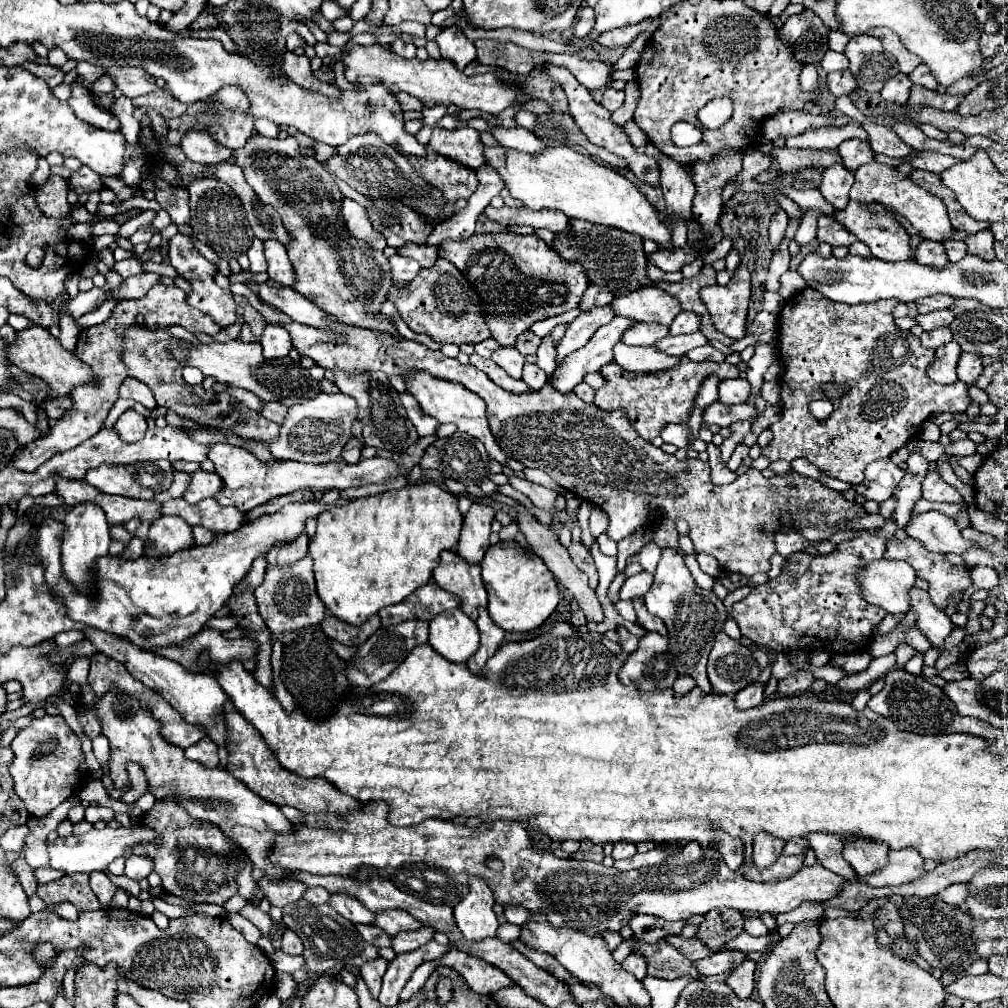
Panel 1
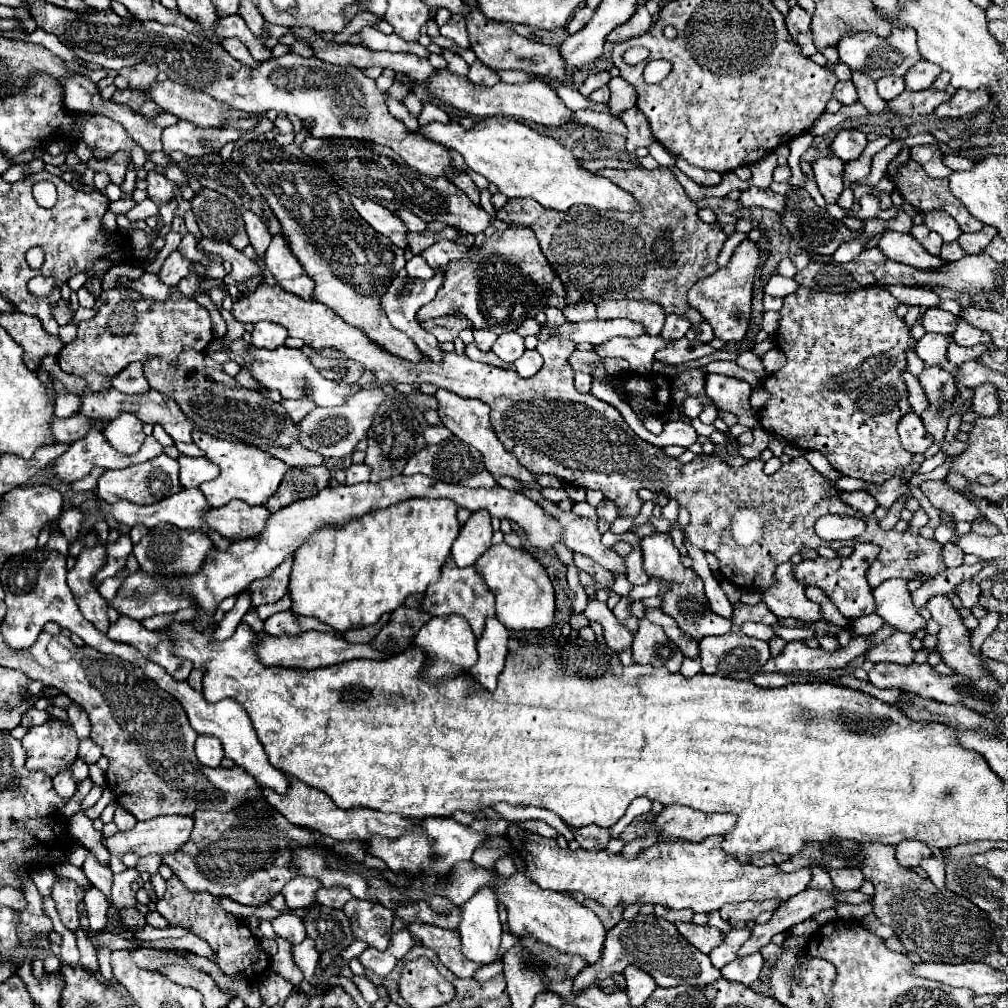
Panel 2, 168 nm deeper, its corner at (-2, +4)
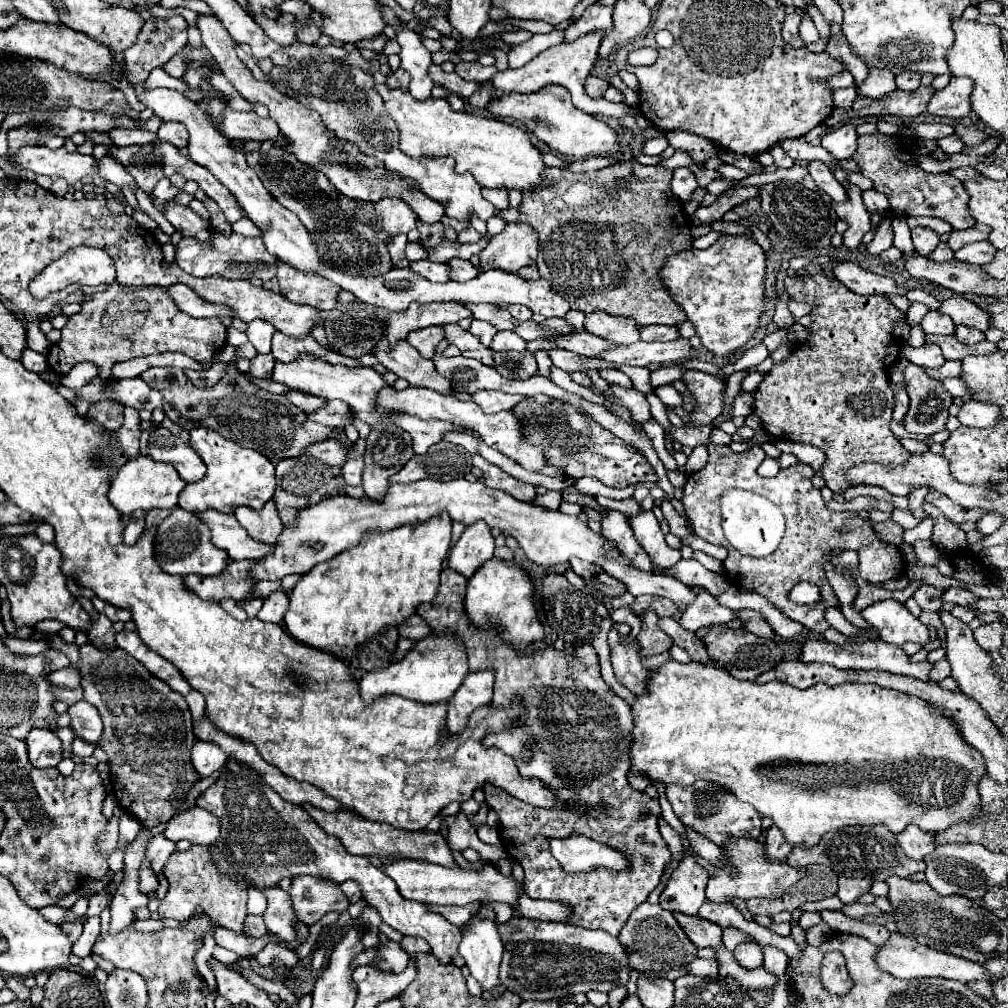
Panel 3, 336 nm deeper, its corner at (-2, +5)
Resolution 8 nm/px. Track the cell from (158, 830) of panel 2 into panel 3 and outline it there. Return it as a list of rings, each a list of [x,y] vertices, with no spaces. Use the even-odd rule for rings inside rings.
[[[195,806],[167,822],[165,838],[173,840],[173,842],[185,838],[191,844],[211,846],[213,842],[217,842],[219,832],[221,832],[219,818],[209,814],[207,810],[201,810],[199,806]]]

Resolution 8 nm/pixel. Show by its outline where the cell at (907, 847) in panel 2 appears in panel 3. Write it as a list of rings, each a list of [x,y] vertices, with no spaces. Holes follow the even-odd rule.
[[[909,824],[899,836],[899,846],[905,850],[905,854],[913,860],[923,860],[929,852],[935,850],[935,836],[921,830],[915,824]]]

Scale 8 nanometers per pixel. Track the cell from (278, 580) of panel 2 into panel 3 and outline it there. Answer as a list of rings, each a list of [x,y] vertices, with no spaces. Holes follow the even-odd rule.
[[[273,592],[267,598],[263,598],[263,606],[261,606],[257,618],[263,622],[279,624],[285,616],[285,610],[287,610],[287,594],[285,592]]]

